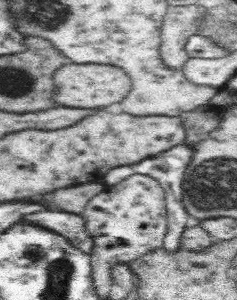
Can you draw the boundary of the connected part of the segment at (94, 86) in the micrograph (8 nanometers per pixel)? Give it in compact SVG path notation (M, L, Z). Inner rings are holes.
M68 63L61 65L54 71L54 87L56 93L52 95L52 101L62 107L72 107L76 109L93 109L96 107L108 107L112 103L118 103L126 97L130 91L130 79L128 75L118 69L118 67L78 67L79 64Z

